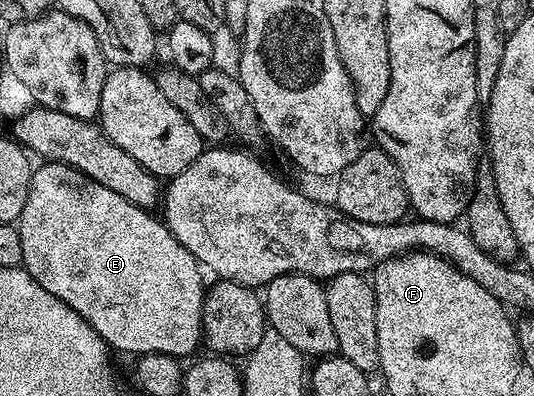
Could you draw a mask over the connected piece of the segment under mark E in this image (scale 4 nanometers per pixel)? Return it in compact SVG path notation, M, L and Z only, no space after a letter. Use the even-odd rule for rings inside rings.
M48 162L38 166L33 168L28 201L24 201L24 213L20 213L16 224L23 249L21 266L52 297L60 297L64 305L80 313L107 348L127 351L131 357L152 353L193 356L204 339L202 306L207 293L202 287L204 271L198 260L172 237L161 218L150 216L147 208L132 205L120 193L104 189L100 181L92 181L74 167Z

